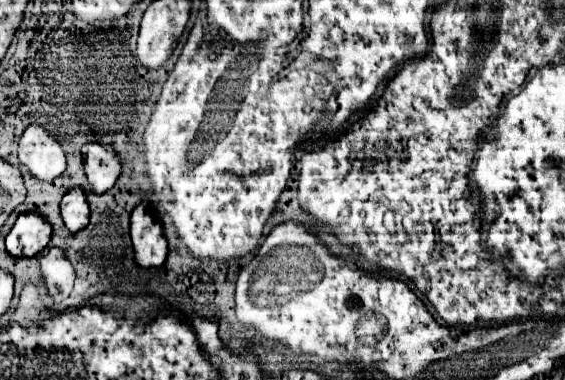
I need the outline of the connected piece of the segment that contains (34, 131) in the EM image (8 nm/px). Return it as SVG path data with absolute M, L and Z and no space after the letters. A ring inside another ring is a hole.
M29 125L19 139L19 161L35 179L53 181L65 171L65 153L39 125Z

